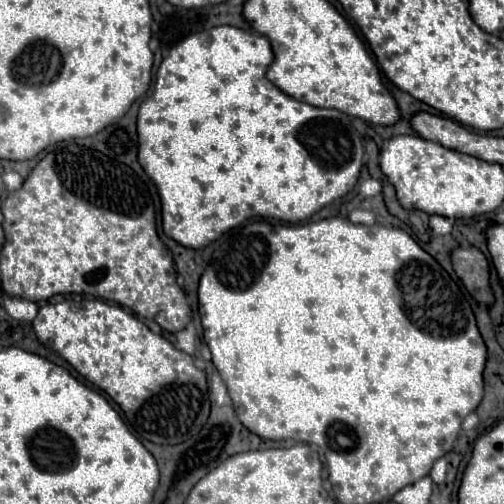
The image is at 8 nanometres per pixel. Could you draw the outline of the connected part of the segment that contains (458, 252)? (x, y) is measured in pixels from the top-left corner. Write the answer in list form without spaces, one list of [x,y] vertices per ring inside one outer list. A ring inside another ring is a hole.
[[[455,248],[451,252],[451,264],[457,278],[465,284],[467,292],[485,306],[493,304],[493,292],[489,288],[489,264],[481,250],[469,248]]]

